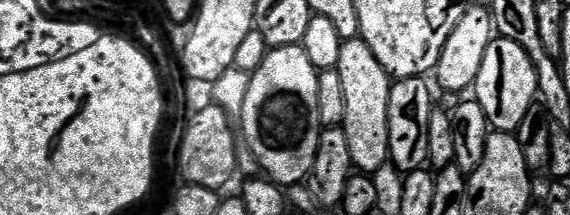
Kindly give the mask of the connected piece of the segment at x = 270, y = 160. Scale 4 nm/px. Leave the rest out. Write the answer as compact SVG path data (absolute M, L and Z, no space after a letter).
M278 46L270 49L269 55L259 68L249 75L250 87L243 102L239 119L239 130L250 145L255 162L262 166L264 173L282 188L292 188L304 183L313 171L315 152L319 152L319 140L323 129L319 120L318 71L307 60L307 52L301 46Z

